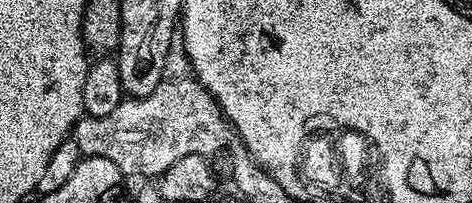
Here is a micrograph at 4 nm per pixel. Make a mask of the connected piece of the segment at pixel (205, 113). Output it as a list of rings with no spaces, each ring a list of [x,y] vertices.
[[[193,76],[171,81],[163,79],[147,97],[119,100],[108,115],[83,115],[72,130],[72,140],[83,157],[112,159],[123,178],[154,179],[184,155],[213,158],[213,153],[235,144],[236,134],[212,94]]]

